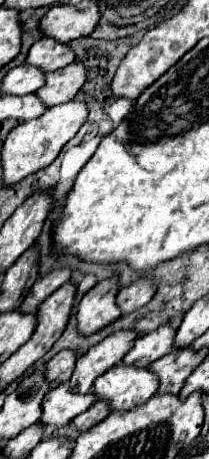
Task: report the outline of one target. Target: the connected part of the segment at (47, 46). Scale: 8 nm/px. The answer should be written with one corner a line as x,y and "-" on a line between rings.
42,37
40,41
36,41
32,45
26,63
40,67
44,71
56,71
56,69
70,65
74,59
76,59
76,55
68,45
52,39
52,37

